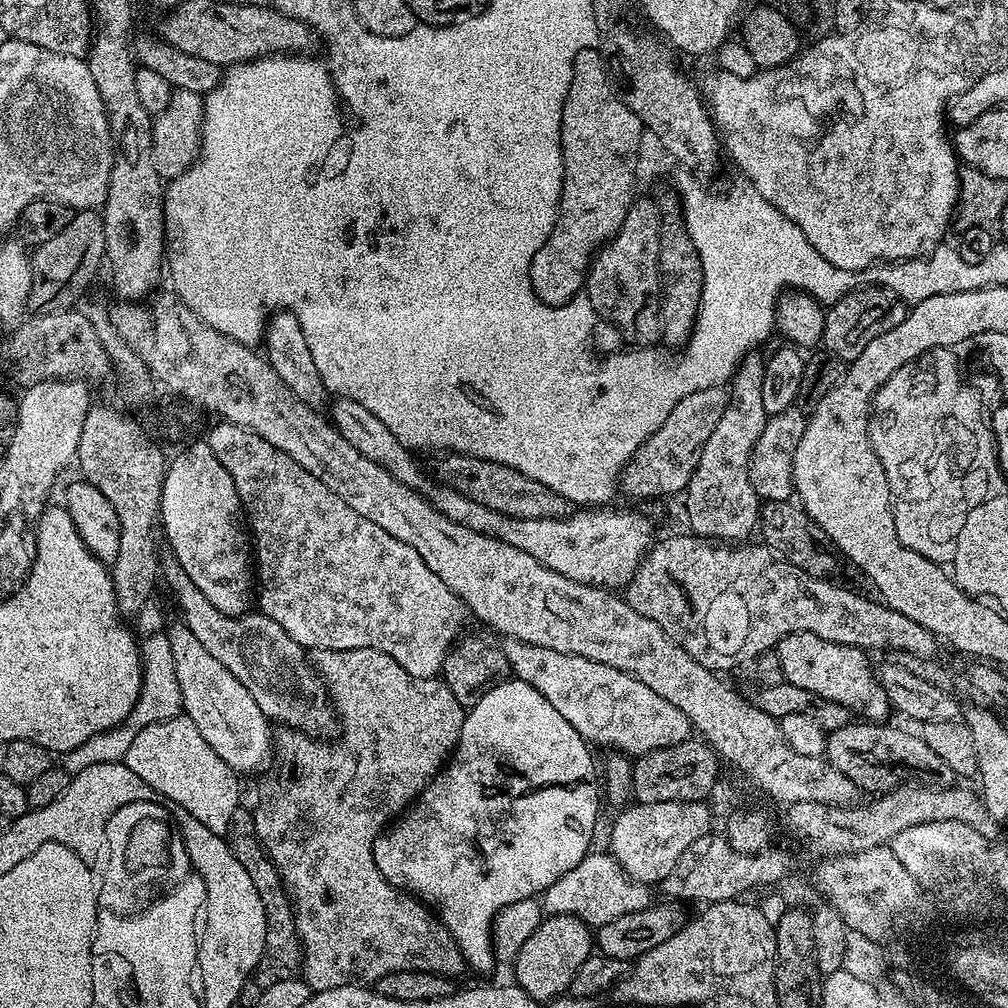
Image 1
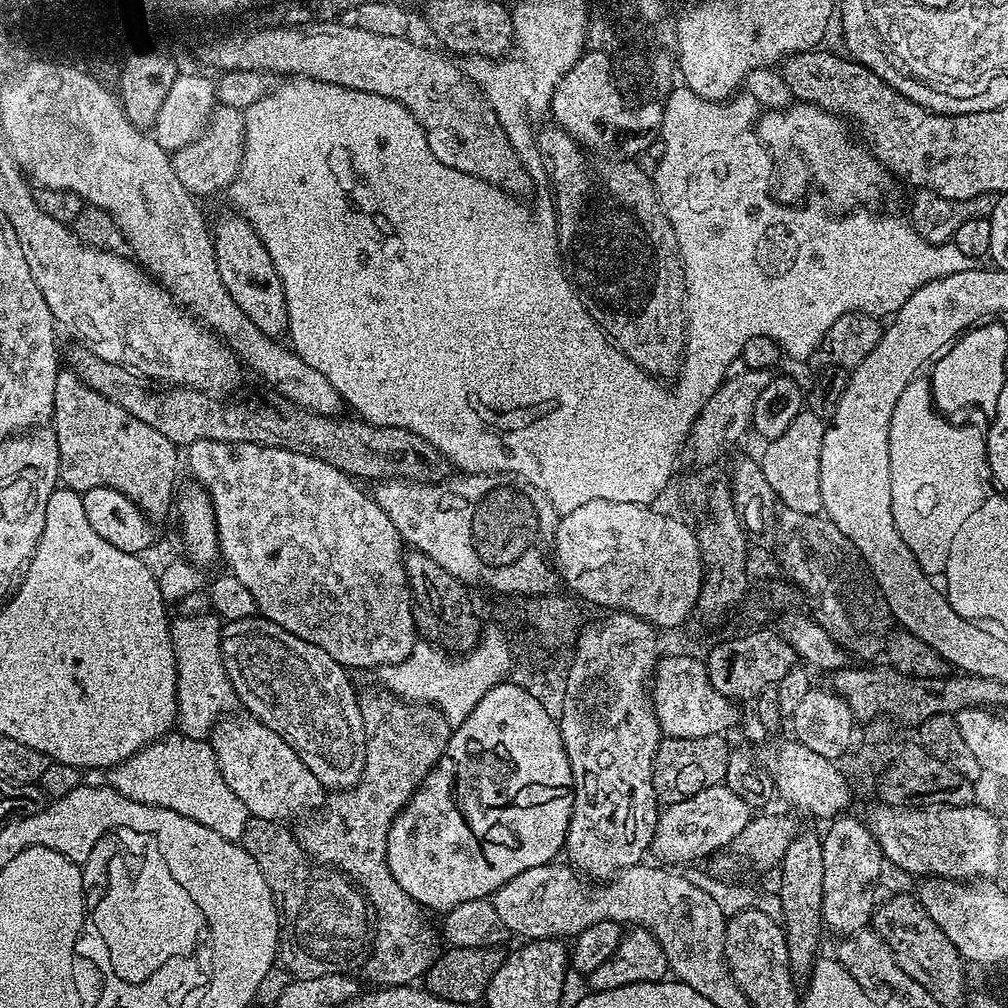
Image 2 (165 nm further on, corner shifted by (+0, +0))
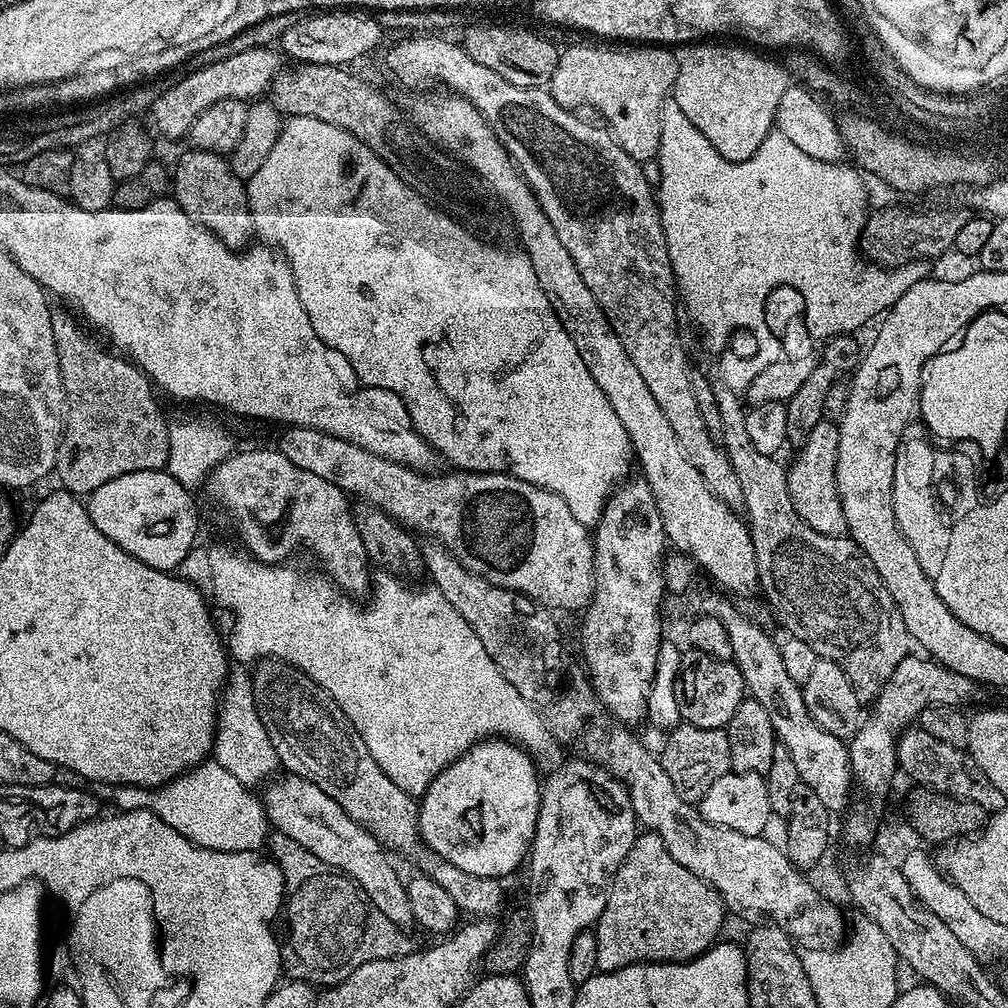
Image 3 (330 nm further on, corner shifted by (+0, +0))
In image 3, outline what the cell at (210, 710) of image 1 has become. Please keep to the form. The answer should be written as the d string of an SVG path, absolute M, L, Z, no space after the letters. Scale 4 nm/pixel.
M291 774L287 775L283 782L278 781L273 781L268 786L270 788L262 798L271 827L301 843L306 850L322 858L327 865L338 868L340 872L351 877L366 890L374 906L378 907L386 918L403 928L412 926L415 919L407 885L390 862L389 853L381 841L360 823L354 822L346 814L346 810L316 783Z

